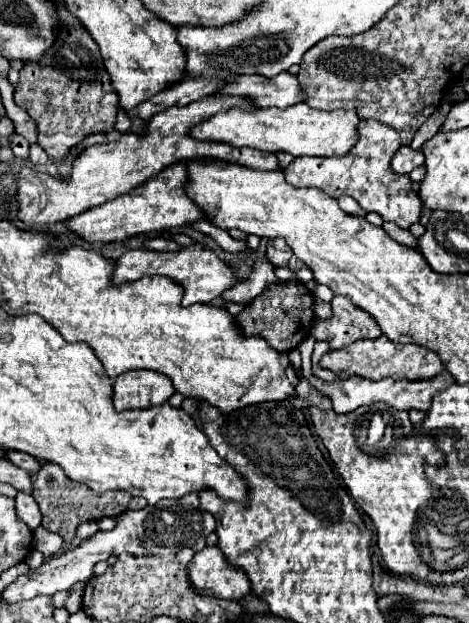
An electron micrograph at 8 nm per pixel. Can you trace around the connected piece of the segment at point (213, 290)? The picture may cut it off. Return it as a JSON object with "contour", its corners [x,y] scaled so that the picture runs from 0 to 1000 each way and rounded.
{"contour":[[[416,390],[403,396],[386,396],[373,406],[335,406],[335,403],[318,403],[318,400],[284,400],[262,406],[249,416],[249,432],[241,438],[241,454],[267,454],[267,451],[292,451],[309,441],[352,441],[365,445],[369,451],[377,451],[382,457],[394,461],[394,474],[386,490],[412,490],[412,486],[446,486],[458,477],[471,477],[475,467],[493,464],[501,454],[510,454],[505,441],[501,441],[501,429],[493,429],[488,422],[471,419],[458,403],[441,393]]]}

